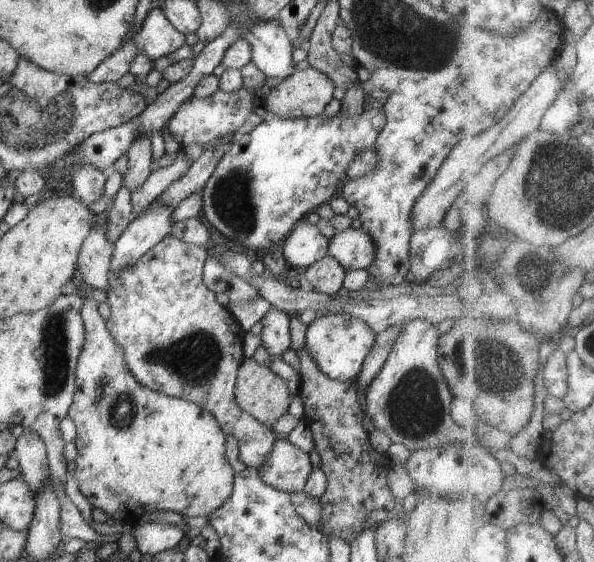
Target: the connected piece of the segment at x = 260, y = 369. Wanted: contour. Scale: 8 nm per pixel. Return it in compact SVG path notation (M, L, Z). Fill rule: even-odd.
M243 358L235 381L235 400L242 411L250 414L265 426L272 427L279 417L289 411L292 397L283 377L276 375L268 366L252 358Z

